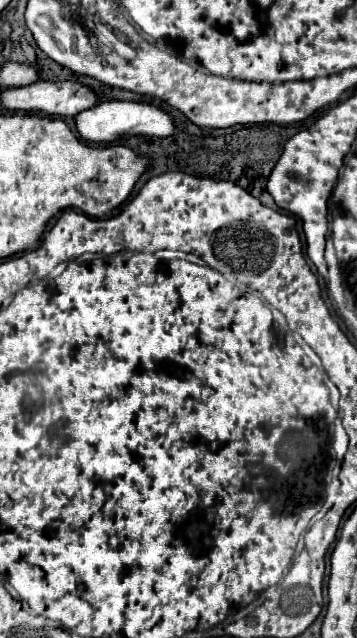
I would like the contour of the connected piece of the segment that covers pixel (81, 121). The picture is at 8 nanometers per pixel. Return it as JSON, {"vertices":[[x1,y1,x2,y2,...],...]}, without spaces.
{"vertices":[[122,100,102,102,94,108,80,112,76,116,76,128,84,140,96,142,96,144,108,144,120,136,172,136,176,132,176,124,172,116,156,108,154,104,122,102]]}

